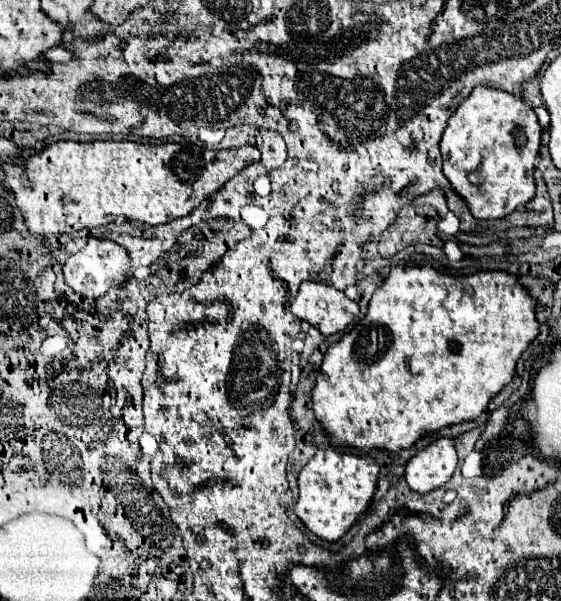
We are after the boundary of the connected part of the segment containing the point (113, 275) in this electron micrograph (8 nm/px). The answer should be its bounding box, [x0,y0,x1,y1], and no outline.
[64,237,130,297]

